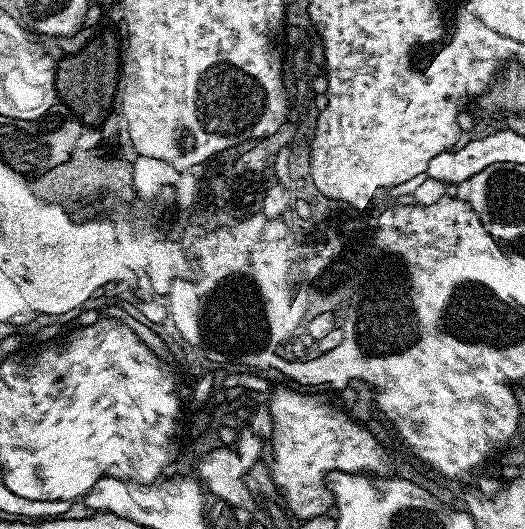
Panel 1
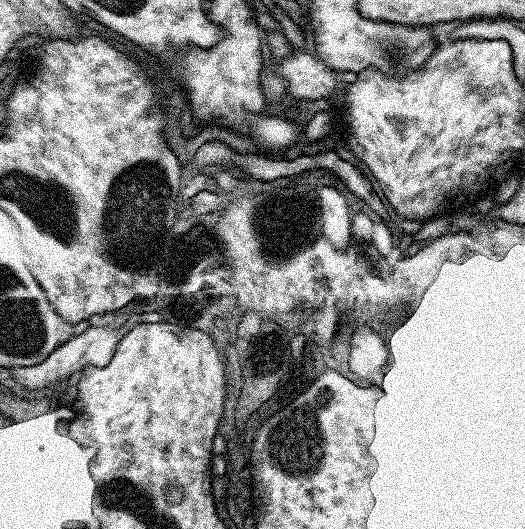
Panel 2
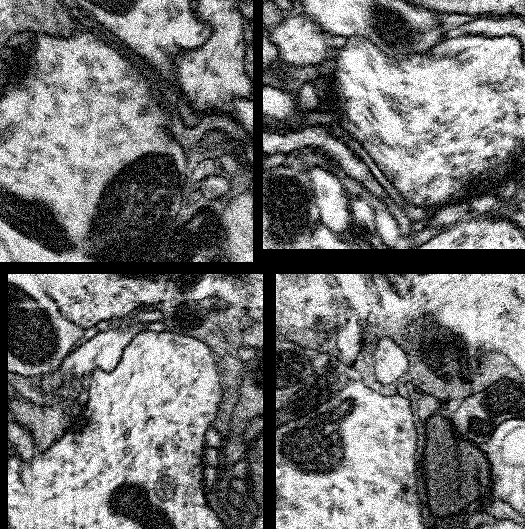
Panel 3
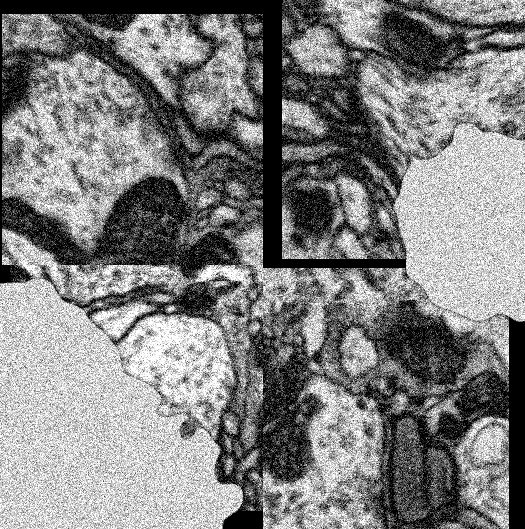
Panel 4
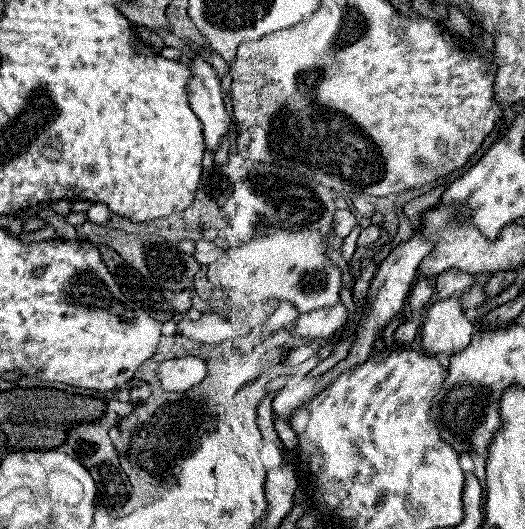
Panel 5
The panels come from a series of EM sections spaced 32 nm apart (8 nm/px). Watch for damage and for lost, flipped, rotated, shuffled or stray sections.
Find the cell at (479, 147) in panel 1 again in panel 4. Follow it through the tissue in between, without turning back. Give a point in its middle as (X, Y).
(108, 325)

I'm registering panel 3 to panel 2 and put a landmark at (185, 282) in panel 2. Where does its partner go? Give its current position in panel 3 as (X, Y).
(193, 287)

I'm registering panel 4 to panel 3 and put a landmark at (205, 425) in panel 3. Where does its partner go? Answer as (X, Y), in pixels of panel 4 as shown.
(220, 409)

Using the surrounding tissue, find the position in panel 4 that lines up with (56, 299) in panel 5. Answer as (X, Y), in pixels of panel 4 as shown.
(297, 478)

